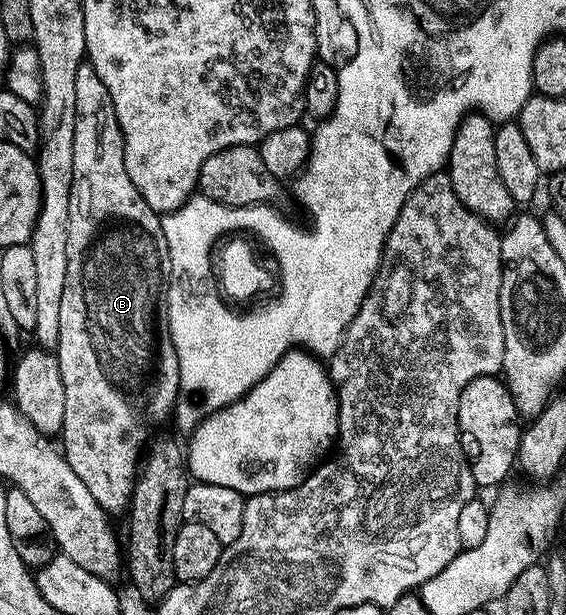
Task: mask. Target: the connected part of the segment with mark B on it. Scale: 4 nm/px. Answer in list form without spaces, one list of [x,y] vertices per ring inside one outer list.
[[[86,61],[77,69],[77,133],[73,133],[73,183],[72,193],[69,197],[68,249],[69,270],[65,276],[65,294],[61,297],[61,333],[57,348],[61,380],[64,381],[65,387],[61,452],[69,465],[73,467],[73,473],[77,473],[77,477],[81,477],[81,481],[85,481],[89,493],[93,493],[95,499],[127,501],[131,498],[131,490],[135,488],[137,468],[141,462],[141,456],[148,446],[149,436],[152,434],[150,431],[158,423],[172,418],[179,395],[179,362],[177,353],[173,349],[173,341],[165,314],[165,288],[169,282],[171,262],[160,212],[149,209],[149,205],[145,205],[145,197],[141,197],[141,193],[137,193],[137,185],[133,185],[133,181],[129,181],[129,173],[125,169],[123,134],[121,125],[117,121],[117,113],[113,109],[113,97],[109,97],[109,89],[105,89],[101,77],[97,77],[97,69],[93,69],[93,65]]]

